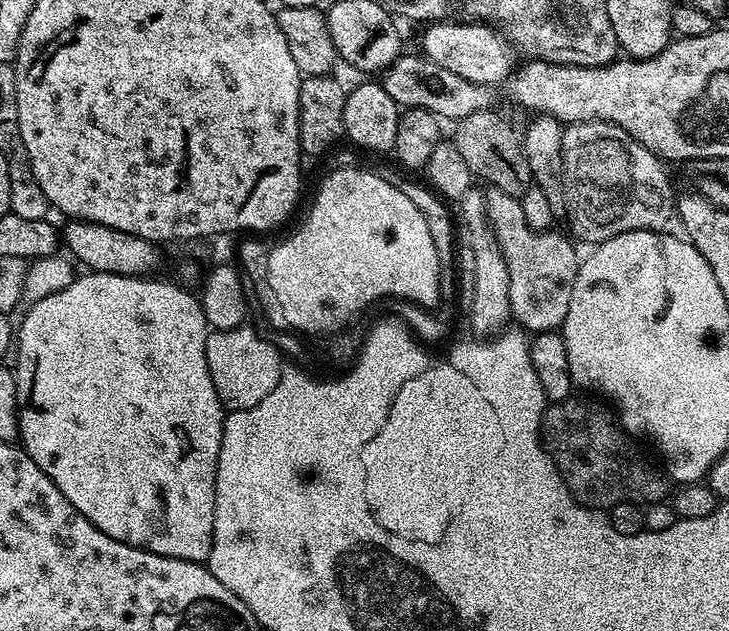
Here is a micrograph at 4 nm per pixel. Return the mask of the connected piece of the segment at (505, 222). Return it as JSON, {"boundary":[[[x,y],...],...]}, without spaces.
{"boundary":[[[489,187],[484,192],[486,198],[486,214],[494,234],[498,238],[498,246],[509,267],[510,296],[509,310],[511,319],[520,324],[540,324],[536,326],[560,326],[566,318],[566,310],[570,310],[570,294],[574,294],[574,278],[580,269],[581,257],[576,256],[576,248],[556,230],[535,232],[526,222],[526,214],[522,214],[520,197],[511,196],[496,187]]]}

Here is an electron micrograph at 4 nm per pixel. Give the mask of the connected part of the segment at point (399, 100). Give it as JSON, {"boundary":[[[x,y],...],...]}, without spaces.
{"boundary":[[[401,54],[383,69],[382,83],[386,94],[394,98],[394,102],[401,108],[425,108],[436,113],[445,121],[459,122],[475,112],[487,112],[493,107],[497,89],[491,84],[475,84],[462,74],[454,74],[446,66],[438,66],[429,56],[417,54],[407,56]]]}

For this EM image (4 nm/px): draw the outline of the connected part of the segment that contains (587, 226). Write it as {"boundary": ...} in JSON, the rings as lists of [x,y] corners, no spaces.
{"boundary":[[[591,120],[581,124],[570,124],[565,127],[564,141],[562,142],[562,166],[564,167],[564,200],[568,204],[567,215],[572,216],[572,224],[580,231],[580,236],[584,240],[589,240],[589,245],[595,246],[614,238],[619,232],[633,232],[634,230],[660,230],[665,226],[664,223],[674,216],[674,195],[672,196],[672,180],[668,177],[665,161],[659,156],[655,156],[646,146],[642,146],[622,126],[612,124],[608,120]]]}

